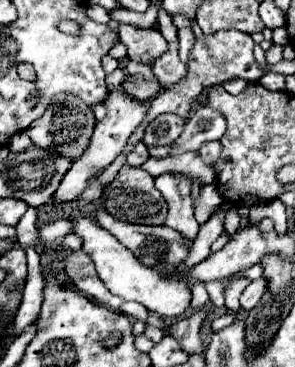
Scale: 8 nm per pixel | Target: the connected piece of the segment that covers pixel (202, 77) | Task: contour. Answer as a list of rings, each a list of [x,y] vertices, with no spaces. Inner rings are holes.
[[[221,30],[221,32],[215,32],[211,36],[203,36],[195,42],[191,54],[189,54],[189,64],[187,64],[187,76],[163,90],[161,94],[157,94],[157,98],[153,98],[151,102],[151,108],[147,112],[147,118],[145,122],[133,132],[133,136],[129,138],[129,146],[139,142],[143,138],[143,130],[145,130],[145,124],[149,124],[155,116],[163,114],[163,112],[175,112],[183,118],[189,118],[189,110],[191,110],[191,102],[207,88],[211,86],[217,86],[217,84],[223,84],[227,80],[233,80],[233,78],[243,78],[243,80],[249,80],[249,82],[257,82],[261,78],[261,68],[257,66],[255,58],[253,58],[253,42],[245,42],[245,38],[251,38],[249,34],[245,32],[239,32],[239,30]]]

